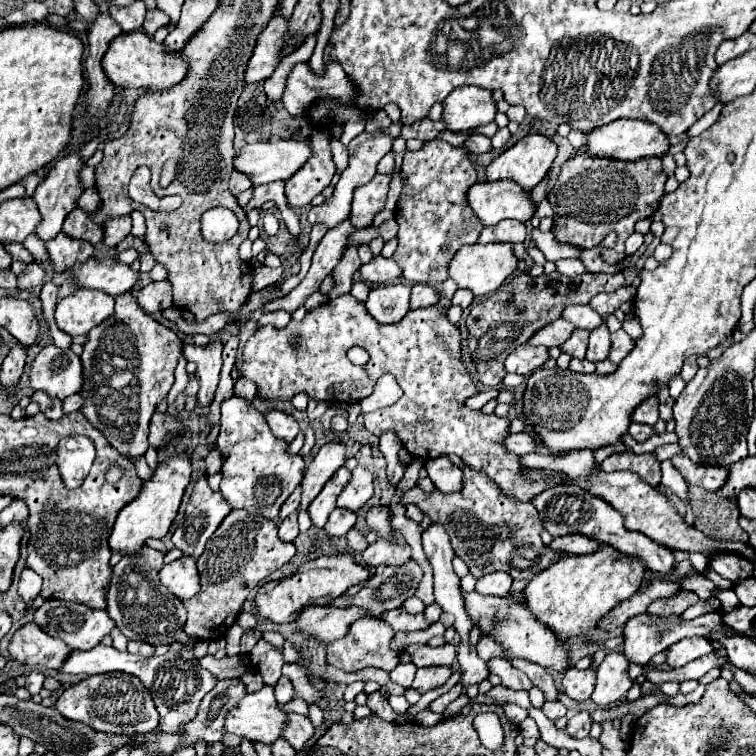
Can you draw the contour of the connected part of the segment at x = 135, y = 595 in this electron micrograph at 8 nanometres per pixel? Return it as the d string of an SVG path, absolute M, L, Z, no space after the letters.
M144 547L136 557L122 557L114 565L110 591L108 591L108 615L116 623L116 627L134 641L146 641L150 645L170 645L170 643L184 643L192 645L196 639L188 637L184 631L186 609L180 599L176 599L160 581L158 569L164 555L156 549Z

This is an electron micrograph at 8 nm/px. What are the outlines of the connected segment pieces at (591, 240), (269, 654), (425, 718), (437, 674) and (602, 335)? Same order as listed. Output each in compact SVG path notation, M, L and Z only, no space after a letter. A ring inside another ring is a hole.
M576 153L562 165L556 183L548 191L548 201L556 211L552 225L556 241L570 243L580 249L594 249L602 245L610 231L614 231L618 235L616 245L602 247L602 259L608 265L622 263L626 259L624 241L634 233L636 221L650 217L658 209L666 179L668 175L662 171L660 157L620 161Z
M258 641L250 651L250 665L262 675L266 685L276 685L280 679L280 669L284 665L282 651L274 649L266 641Z
M424 709L424 711L418 713L414 719L416 719L420 725L436 725L436 723L440 723L440 721L444 719L444 715L442 715L442 713L432 713L432 711Z
M422 667L416 671L412 687L420 693L426 693L442 687L450 679L450 675L452 675L450 667Z
M602 323L600 327L590 331L590 343L588 343L586 359L588 361L602 361L602 359L606 359L608 349L610 349L610 331Z

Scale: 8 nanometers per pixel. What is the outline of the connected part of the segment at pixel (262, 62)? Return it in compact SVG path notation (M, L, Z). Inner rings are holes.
M280 15L272 17L256 41L254 55L244 75L246 83L264 81L274 73L276 65L280 63L280 49L284 49L284 33L288 33L288 19Z

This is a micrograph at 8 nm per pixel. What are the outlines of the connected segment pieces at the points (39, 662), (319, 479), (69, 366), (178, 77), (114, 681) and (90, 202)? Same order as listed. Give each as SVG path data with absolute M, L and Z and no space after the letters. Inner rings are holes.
M36 623L22 625L10 639L10 657L34 669L58 669L70 649L64 641L48 637Z
M326 443L320 447L316 457L306 467L304 479L300 483L300 487L302 487L300 509L308 509L310 501L316 499L316 495L322 491L324 483L334 475L334 471L338 467L344 465L344 461L346 461L344 451L346 449L342 443Z
M54 345L44 347L30 367L30 389L44 391L50 397L66 399L80 391L82 363L70 349L58 349Z
M144 31L116 37L102 57L102 69L106 77L118 87L146 87L146 89L168 89L180 83L186 75L186 63L176 53L166 53L160 43L148 37Z
M104 673L94 675L80 685L70 685L56 701L56 709L72 719L102 733L116 735L132 735L132 733L150 733L158 727L158 711L150 697L150 691L142 685L142 681L128 673ZM102 703L102 705L100 705Z
M94 187L86 189L86 191L80 195L80 199L78 199L78 207L84 209L84 211L88 211L88 213L94 213L94 211L100 207L100 195L96 193Z

